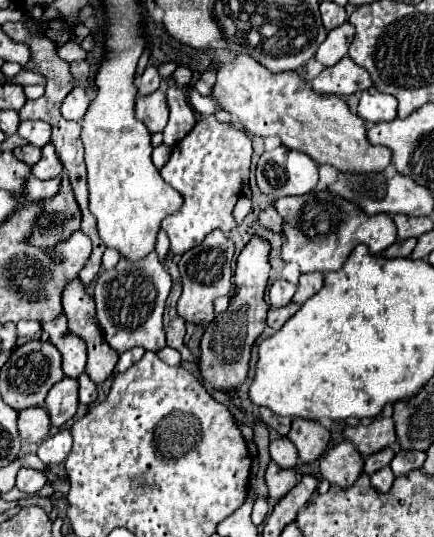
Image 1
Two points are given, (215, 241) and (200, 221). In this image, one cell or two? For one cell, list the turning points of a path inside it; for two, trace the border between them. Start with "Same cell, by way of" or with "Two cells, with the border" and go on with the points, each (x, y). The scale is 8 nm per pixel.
Two cells, with the border (182, 255), (194, 248), (194, 246), (201, 244), (204, 238), (215, 229), (222, 229), (226, 234)

